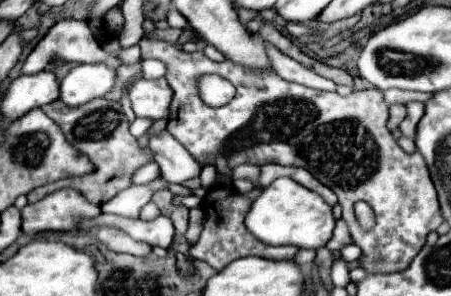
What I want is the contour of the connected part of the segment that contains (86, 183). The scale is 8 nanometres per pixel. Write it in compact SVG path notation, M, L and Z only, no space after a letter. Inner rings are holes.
M95 98L83 106L67 106L65 102L61 100L55 100L47 106L41 106L41 110L55 122L59 124L59 128L63 130L67 142L71 146L75 146L79 152L83 152L91 164L95 166L93 172L89 174L83 174L83 176L73 176L73 178L67 178L67 180L57 180L53 184L45 184L45 186L39 186L37 190L29 192L29 202L37 202L41 200L43 196L47 196L49 192L53 190L59 190L59 188L75 188L79 190L89 202L93 204L101 204L101 202L107 202L111 200L115 194L119 194L121 190L129 188L131 186L131 176L133 172L151 162L151 154L141 150L137 140L131 136L129 132L129 122L123 114L123 108L119 102L111 102L107 98Z

